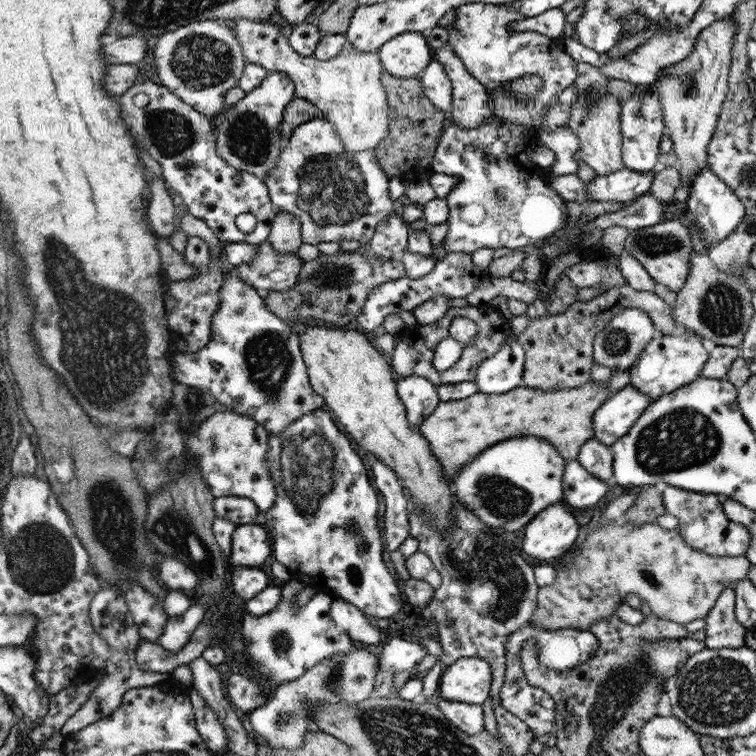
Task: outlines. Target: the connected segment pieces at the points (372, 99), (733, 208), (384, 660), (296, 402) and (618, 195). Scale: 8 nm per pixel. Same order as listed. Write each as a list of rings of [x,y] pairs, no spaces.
[[[238,18],[230,24],[241,41],[247,62],[262,65],[268,72],[282,71],[290,75],[296,86],[296,96],[312,102],[321,116],[333,124],[345,151],[373,150],[386,138],[390,128],[390,106],[381,80],[384,66],[376,50],[362,52],[348,43],[334,58],[320,60],[298,54],[289,39],[267,20]]]
[[[704,166],[696,176],[691,185],[688,201],[686,202],[688,213],[696,217],[696,223],[700,229],[712,242],[712,245],[721,244],[726,237],[730,237],[742,223],[742,220],[747,216],[745,206],[742,202],[732,193],[721,178],[718,178],[710,166]]]
[[[400,637],[387,640],[379,658],[381,668],[375,677],[374,696],[390,699],[394,673],[414,668],[426,654],[426,645],[420,639],[406,641]]]
[[[234,273],[224,277],[220,285],[220,305],[212,316],[210,341],[195,353],[177,352],[174,355],[175,376],[178,382],[196,387],[199,392],[212,393],[218,403],[261,423],[268,433],[282,433],[286,425],[302,414],[322,408],[323,398],[312,388],[306,363],[302,358],[301,336],[265,305],[260,292],[248,286]]]
[[[624,168],[606,176],[594,176],[593,182],[585,186],[589,201],[620,201],[622,204],[633,202],[650,191],[657,171],[658,168],[654,168],[639,173]]]

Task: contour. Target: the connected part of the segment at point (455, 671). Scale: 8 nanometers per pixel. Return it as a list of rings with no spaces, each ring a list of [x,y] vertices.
[[[459,658],[444,668],[439,695],[444,700],[482,705],[491,694],[491,667],[482,658]]]

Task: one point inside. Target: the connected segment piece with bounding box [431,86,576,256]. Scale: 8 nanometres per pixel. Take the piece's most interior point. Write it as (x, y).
(499, 199)

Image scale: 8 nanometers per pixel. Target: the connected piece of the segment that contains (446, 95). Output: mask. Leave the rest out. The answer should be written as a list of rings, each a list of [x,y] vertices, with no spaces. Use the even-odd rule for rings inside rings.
[[[433,57],[418,78],[430,102],[433,102],[440,110],[449,113],[452,108],[452,84],[438,59]]]

